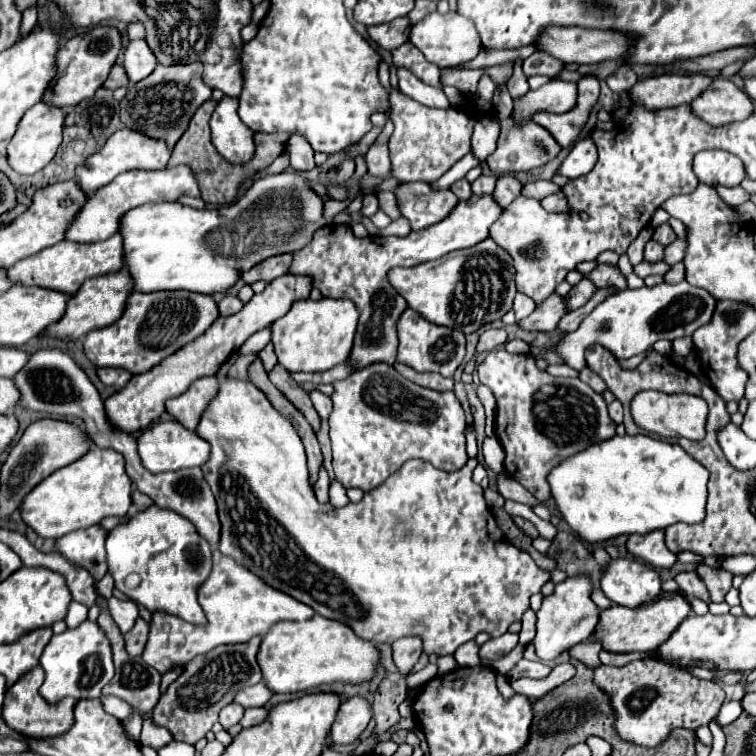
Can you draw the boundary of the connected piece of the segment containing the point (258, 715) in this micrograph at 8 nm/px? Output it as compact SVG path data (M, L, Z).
M247 708L239 724L241 724L243 728L249 728L249 726L261 724L265 718L267 718L267 710L265 710L265 708Z

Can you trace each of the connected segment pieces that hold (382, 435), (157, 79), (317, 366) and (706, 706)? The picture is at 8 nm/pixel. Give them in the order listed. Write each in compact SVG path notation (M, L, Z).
M373 364L353 372L345 380L333 382L333 412L329 416L329 436L333 444L333 470L335 480L345 488L361 488L363 492L373 490L397 472L405 460L421 458L431 462L435 468L455 472L465 466L465 412L453 392L435 392L421 388L403 378L393 366Z
M159 64L145 80L133 84L121 100L121 122L131 130L141 130L151 138L163 138L167 146L175 146L187 130L195 110L211 98L211 88L203 82L203 64Z
M297 300L283 318L271 324L271 342L279 364L289 372L319 372L343 364L353 346L357 318L351 300Z
M651 658L631 662L623 668L599 666L595 668L595 684L611 698L617 712L615 730L623 740L639 746L657 746L675 728L697 730L699 726L709 724L719 714L725 700L723 690L711 680L699 680L677 666Z

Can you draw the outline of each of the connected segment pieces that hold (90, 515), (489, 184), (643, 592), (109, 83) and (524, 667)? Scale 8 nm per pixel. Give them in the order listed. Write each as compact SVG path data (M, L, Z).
M93 448L89 454L79 458L77 462L53 472L43 482L39 482L21 502L21 518L23 522L33 528L43 538L61 538L63 534L69 534L79 528L87 528L93 524L99 524L107 516L125 516L131 506L131 480L125 472L125 460L115 450L103 450Z
M479 176L479 178L473 182L473 186L471 186L471 188L473 188L473 194L477 194L477 196L493 194L495 182L497 182L495 176Z
M613 558L601 576L601 590L615 604L637 608L661 592L661 578L655 568L635 558Z
M115 64L113 66L113 70L111 70L111 74L109 74L109 78L105 80L105 84L103 84L105 88L111 88L111 90L115 90L115 88L127 88L129 86L129 78L127 78L127 74L125 74L125 70L123 70L123 66L121 64Z
M519 660L515 664L515 668L509 672L509 680L517 680L517 678L545 678L551 672L551 668L543 662L531 662L531 660Z

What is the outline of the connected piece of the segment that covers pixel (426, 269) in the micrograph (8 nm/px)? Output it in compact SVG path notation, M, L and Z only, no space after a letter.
M485 238L471 248L455 250L433 262L423 262L413 268L393 268L389 282L407 300L409 308L423 314L429 322L471 334L485 324L501 320L513 308L517 288L511 262L513 258L503 248L491 238Z

